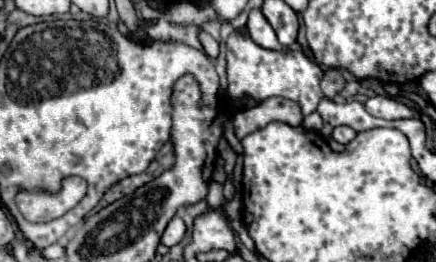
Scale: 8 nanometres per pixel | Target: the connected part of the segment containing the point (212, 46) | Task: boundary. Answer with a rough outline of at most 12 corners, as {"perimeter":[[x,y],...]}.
{"perimeter":[[204,29],[198,31],[208,57],[218,57],[218,41]]}

